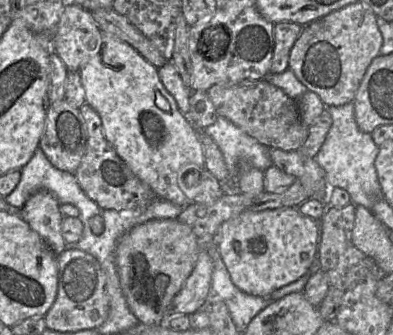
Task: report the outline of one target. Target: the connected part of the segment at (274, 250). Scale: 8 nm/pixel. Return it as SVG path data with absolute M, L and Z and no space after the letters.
M293 207L245 211L224 222L217 234L218 248L233 284L244 293L264 298L296 281L313 267L319 239L319 221Z

